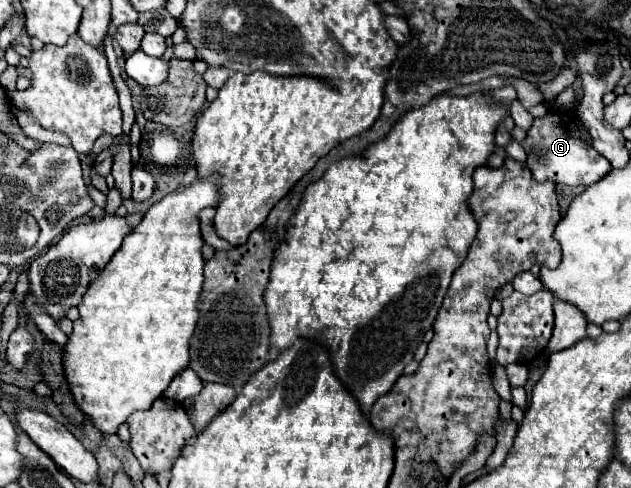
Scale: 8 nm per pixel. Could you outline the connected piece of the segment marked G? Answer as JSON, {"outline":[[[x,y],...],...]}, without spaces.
{"outline":[[[572,110],[564,114],[550,112],[548,116],[534,120],[522,142],[522,148],[528,154],[526,166],[532,170],[532,176],[538,182],[550,180],[554,184],[566,186],[592,186],[612,170],[610,162],[604,156],[600,156],[594,148],[582,142],[582,130],[584,124],[576,118]]]}

